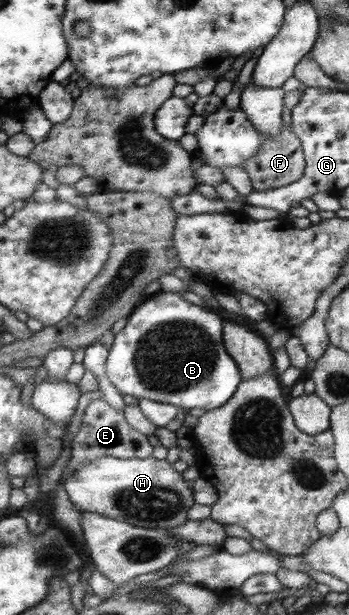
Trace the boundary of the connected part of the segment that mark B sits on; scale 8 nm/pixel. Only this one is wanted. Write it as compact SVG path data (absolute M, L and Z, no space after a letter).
M159 292L143 299L128 317L125 327L114 337L106 360L106 375L119 393L168 403L189 411L200 407L214 410L227 403L243 381L241 369L225 346L225 327L219 315L187 303L179 292Z

